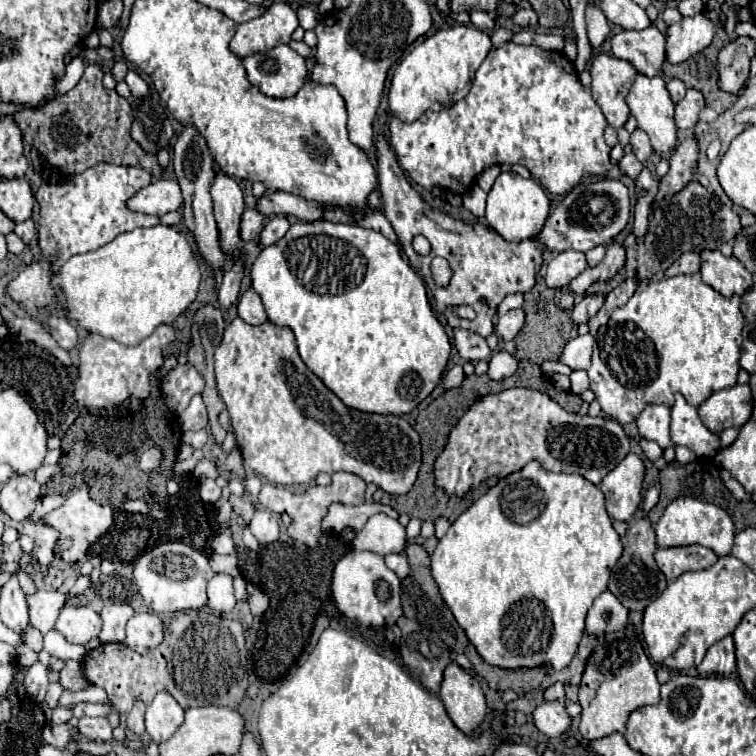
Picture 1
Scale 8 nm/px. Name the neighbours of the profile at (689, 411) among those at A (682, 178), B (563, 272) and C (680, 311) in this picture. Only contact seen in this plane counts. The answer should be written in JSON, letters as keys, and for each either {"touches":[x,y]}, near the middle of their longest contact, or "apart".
{"A":"apart","B":"apart","C":{"touches":[683,398]}}

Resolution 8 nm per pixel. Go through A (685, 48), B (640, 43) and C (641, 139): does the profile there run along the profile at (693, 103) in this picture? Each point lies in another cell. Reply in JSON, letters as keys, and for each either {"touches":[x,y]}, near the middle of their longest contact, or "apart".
{"A":"apart","B":"apart","C":"apart"}

